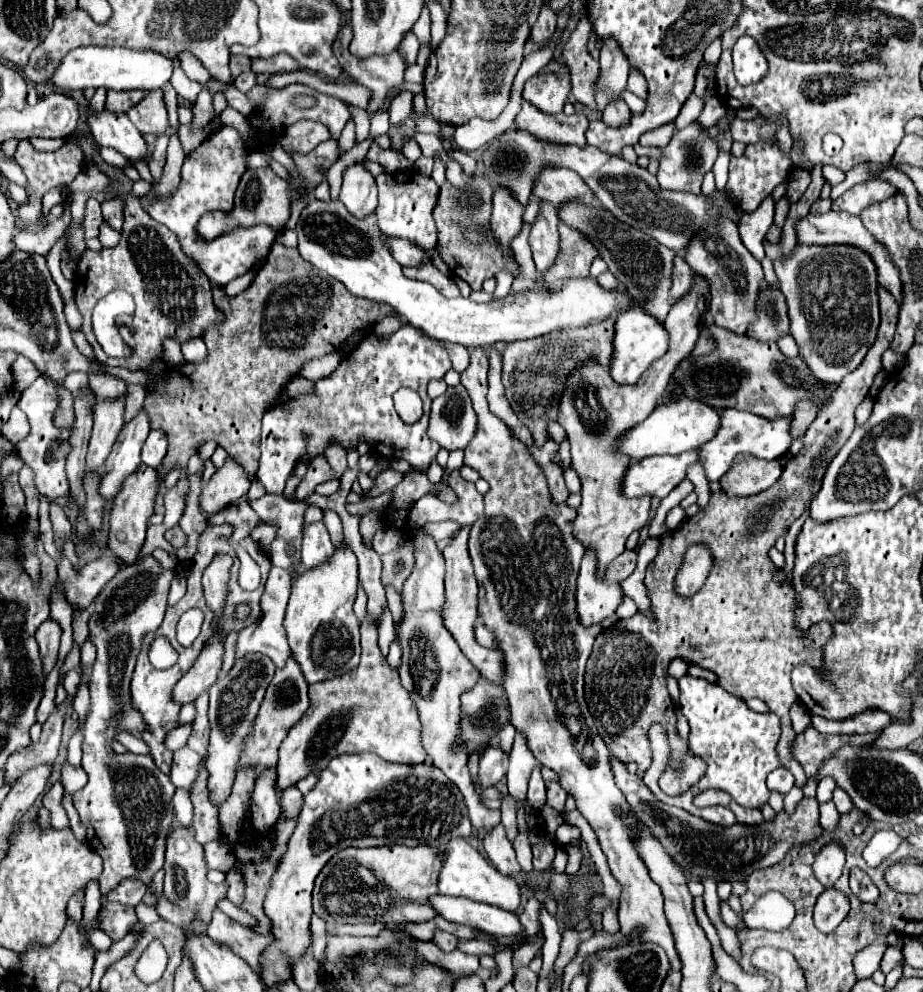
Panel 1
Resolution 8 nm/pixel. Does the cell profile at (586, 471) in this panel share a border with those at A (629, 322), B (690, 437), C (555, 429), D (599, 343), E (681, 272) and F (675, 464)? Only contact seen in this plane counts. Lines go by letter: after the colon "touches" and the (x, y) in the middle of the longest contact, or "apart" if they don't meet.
A: touches (646, 368)
B: touches (631, 427)
C: touches (563, 428)
D: touches (571, 371)
E: touches (686, 295)
F: touches (622, 494)

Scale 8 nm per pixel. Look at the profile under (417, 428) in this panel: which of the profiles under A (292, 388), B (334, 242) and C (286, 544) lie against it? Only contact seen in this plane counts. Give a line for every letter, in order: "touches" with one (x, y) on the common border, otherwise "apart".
A: touches (305, 393)
B: touches (422, 331)
C: touches (275, 493)

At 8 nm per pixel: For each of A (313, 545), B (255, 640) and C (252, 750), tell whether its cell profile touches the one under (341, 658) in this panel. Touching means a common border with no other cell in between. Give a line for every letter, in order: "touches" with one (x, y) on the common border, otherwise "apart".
A: touches (321, 565)
B: touches (284, 617)
C: touches (300, 669)

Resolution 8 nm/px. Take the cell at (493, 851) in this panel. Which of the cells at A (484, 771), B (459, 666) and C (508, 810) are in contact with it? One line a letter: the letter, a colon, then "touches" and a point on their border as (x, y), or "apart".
A: apart
B: touches (494, 826)
C: touches (505, 832)

